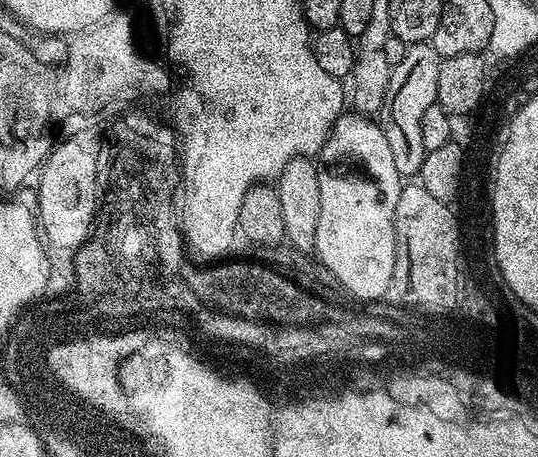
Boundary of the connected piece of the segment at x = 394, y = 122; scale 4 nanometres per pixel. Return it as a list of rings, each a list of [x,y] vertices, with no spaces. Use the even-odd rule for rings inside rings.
[[[410,44],[403,59],[398,65],[392,66],[390,71],[386,95],[379,112],[379,124],[383,135],[387,135],[387,147],[391,147],[395,171],[399,171],[405,179],[416,178],[423,167],[426,151],[419,126],[427,107],[437,104],[439,67],[442,60],[432,44]]]

